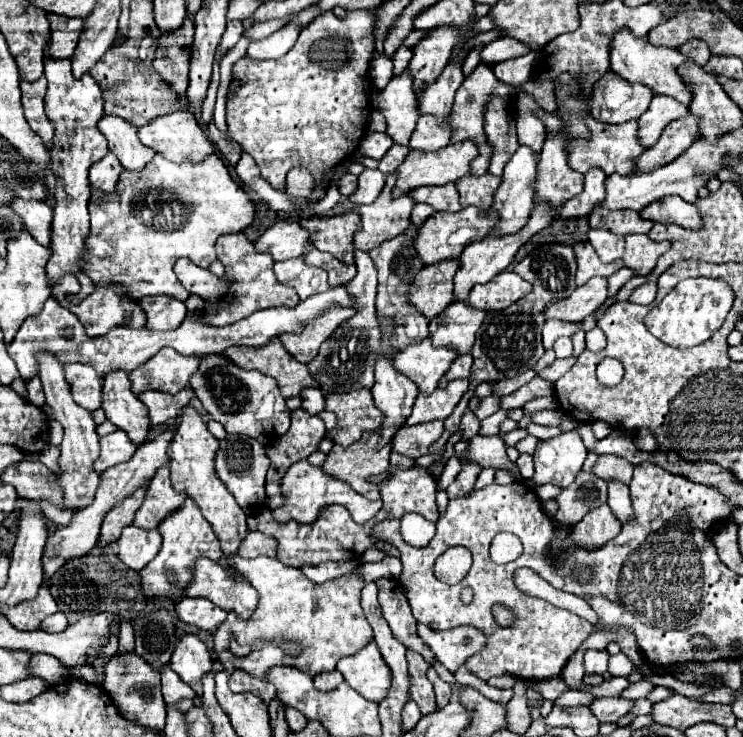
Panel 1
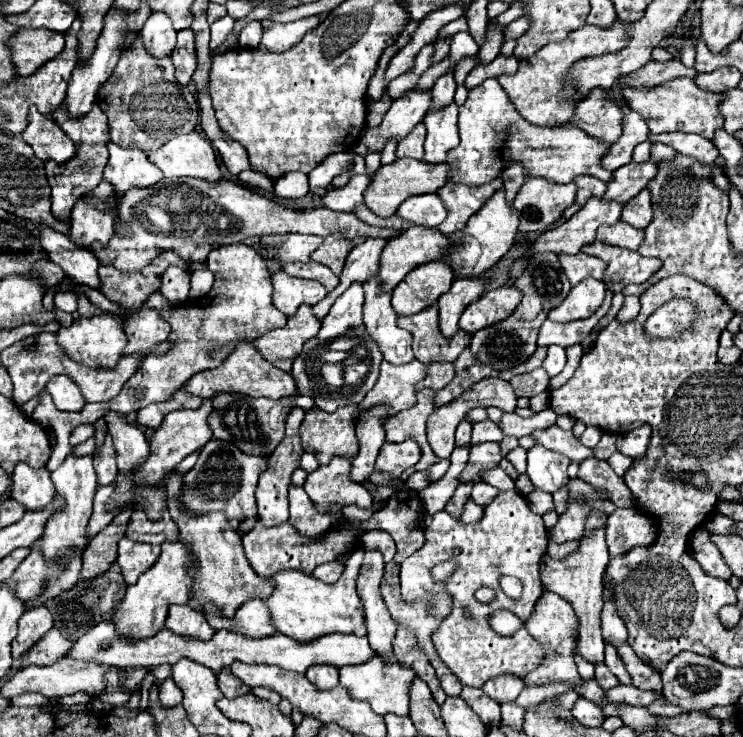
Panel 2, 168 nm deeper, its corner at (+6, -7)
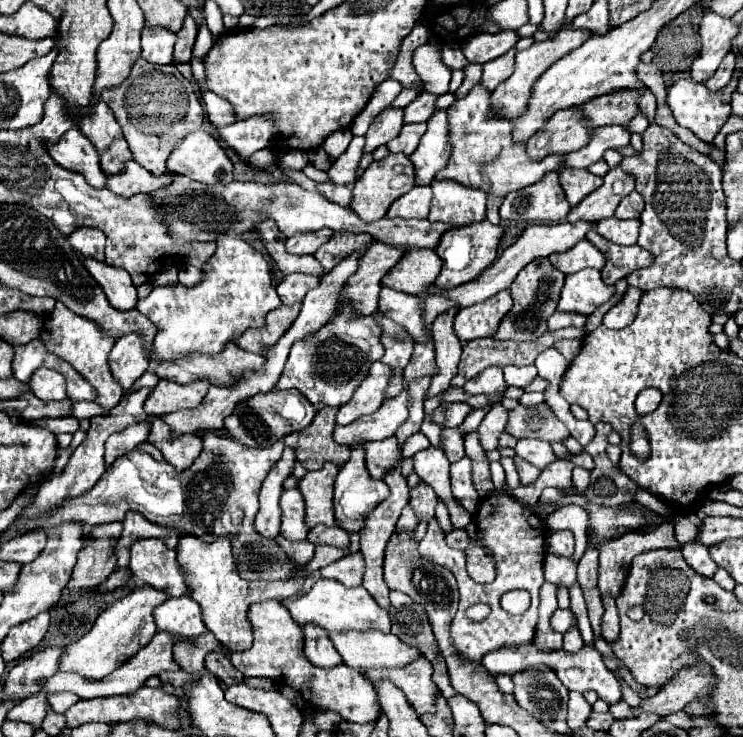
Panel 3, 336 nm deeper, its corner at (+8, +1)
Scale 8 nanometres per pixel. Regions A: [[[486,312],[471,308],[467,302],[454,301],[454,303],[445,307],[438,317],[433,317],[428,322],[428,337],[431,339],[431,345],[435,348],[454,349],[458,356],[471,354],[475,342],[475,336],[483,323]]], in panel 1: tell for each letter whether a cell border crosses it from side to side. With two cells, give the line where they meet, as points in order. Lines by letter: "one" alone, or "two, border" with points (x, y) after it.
A: one

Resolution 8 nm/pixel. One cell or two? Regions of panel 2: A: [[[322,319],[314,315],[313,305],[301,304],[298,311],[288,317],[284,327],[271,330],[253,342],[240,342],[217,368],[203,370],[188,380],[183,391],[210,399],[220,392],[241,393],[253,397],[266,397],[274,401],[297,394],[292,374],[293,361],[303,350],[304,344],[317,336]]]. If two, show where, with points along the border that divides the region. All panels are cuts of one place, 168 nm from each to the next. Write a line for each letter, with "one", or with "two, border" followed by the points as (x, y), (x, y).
A: two, border (253, 342), (259, 353), (269, 363), (289, 372)

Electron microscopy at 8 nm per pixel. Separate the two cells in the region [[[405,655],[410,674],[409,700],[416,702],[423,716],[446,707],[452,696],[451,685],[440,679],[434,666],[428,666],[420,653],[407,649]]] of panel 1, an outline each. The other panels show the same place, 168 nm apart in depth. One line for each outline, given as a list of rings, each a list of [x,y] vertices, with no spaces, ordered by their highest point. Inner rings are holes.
[[[407,649],[405,655],[410,674],[409,700],[416,702],[423,716],[429,716],[430,713],[438,711],[438,706],[433,685],[427,677],[428,662],[420,653],[415,653],[411,649]]]
[[[429,666],[429,669],[427,670],[427,677],[433,685],[438,710],[446,707],[452,696],[451,685],[440,679],[438,672],[434,669],[434,666]]]

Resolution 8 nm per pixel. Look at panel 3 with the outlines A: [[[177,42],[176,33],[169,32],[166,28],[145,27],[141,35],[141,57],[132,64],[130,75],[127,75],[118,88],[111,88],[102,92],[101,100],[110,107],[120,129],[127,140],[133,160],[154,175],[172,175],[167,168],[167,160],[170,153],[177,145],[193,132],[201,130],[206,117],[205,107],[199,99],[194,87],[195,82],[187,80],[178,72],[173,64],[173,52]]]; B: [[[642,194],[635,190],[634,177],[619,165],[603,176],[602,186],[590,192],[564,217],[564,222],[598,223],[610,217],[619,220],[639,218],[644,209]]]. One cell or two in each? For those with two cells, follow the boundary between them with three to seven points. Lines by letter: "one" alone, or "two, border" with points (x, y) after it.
A: two, border (140, 57), (143, 57), (149, 63), (172, 63)
B: two, border (634, 190), (630, 191), (616, 205), (614, 210), (615, 216)

